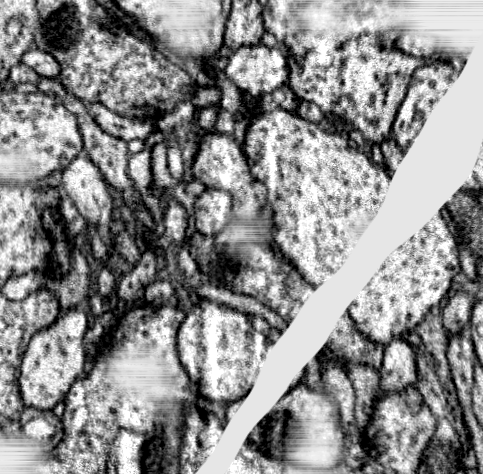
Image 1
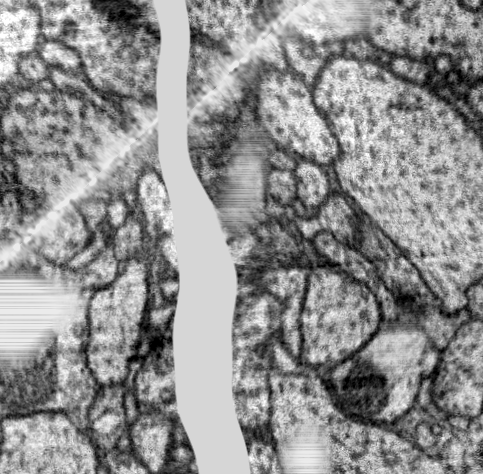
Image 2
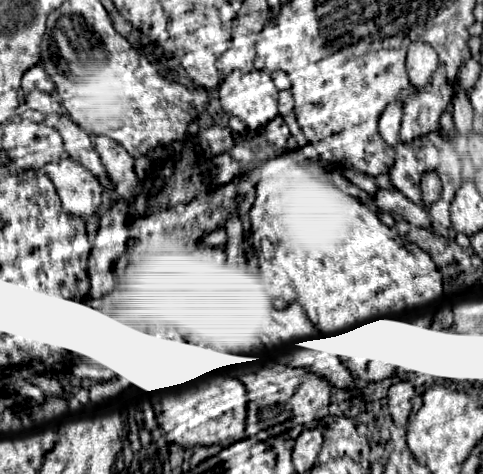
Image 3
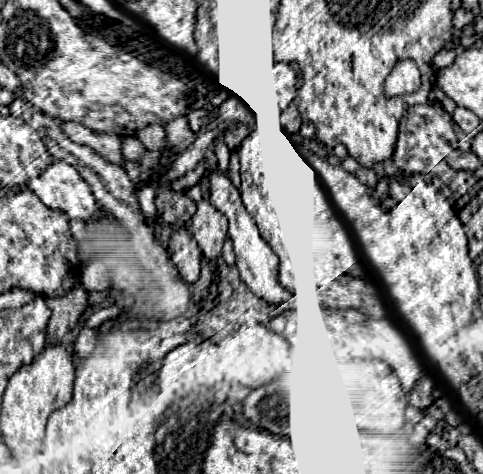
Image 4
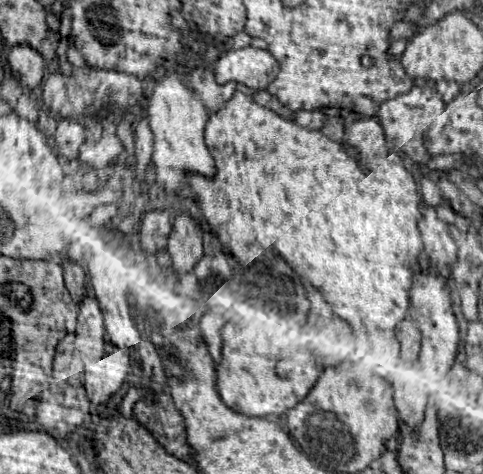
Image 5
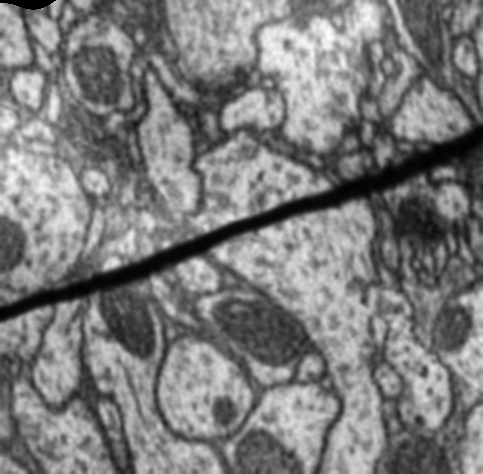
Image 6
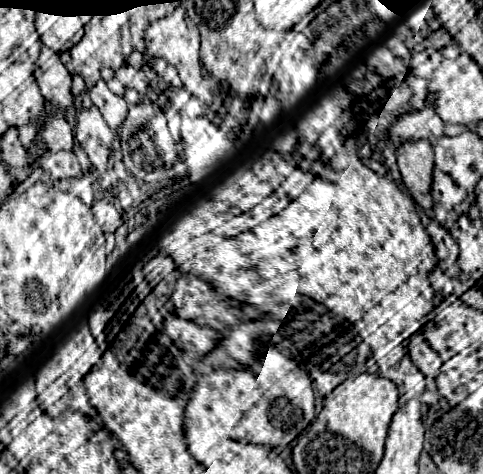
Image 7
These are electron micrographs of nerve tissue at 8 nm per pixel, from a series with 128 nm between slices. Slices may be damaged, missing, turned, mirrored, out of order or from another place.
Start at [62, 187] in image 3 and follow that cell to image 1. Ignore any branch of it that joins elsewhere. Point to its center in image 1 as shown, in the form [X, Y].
[83, 183]

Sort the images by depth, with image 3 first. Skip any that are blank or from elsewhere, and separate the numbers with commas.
3, 4, 1, 2, 5, 6, 7

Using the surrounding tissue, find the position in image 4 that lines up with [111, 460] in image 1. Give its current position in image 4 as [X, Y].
[133, 451]

